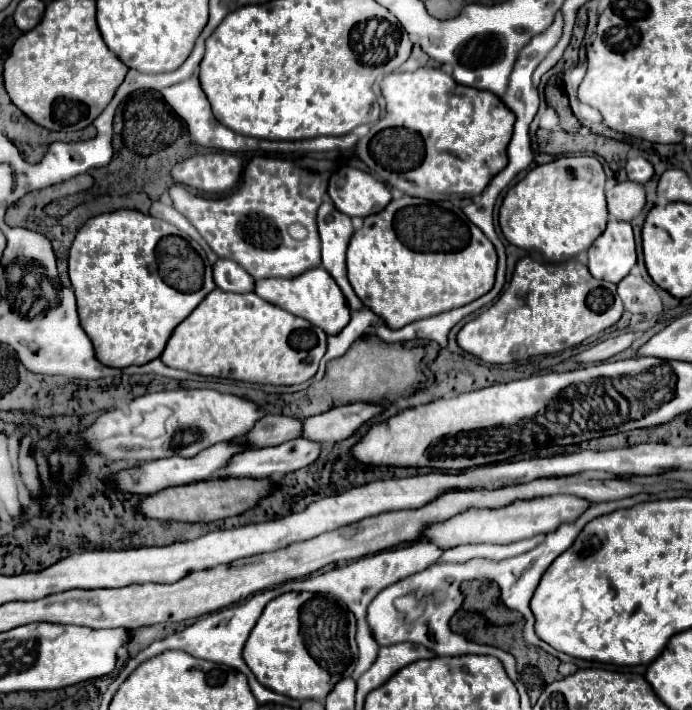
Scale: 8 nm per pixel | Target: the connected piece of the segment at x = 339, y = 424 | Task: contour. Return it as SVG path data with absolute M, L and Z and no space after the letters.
M347 404L303 420L303 438L333 444L353 436L361 426L383 414L387 404Z

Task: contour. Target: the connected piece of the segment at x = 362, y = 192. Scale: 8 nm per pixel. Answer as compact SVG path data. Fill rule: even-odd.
M341 166L329 180L329 190L335 208L347 216L371 216L381 212L391 202L391 192L371 174L351 166Z

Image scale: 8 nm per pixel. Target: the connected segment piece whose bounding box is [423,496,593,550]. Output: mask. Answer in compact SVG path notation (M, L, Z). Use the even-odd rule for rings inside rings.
M545 496L539 500L523 500L523 502L517 500L515 504L509 504L507 508L463 512L443 524L435 524L427 528L423 536L435 542L441 550L453 548L459 544L511 544L523 538L531 538L535 534L555 532L559 524L575 522L591 504L593 504L591 500L579 498L579 496Z

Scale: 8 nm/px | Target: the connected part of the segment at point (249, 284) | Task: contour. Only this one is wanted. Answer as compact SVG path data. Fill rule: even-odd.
M217 260L213 266L213 278L217 288L223 292L251 292L255 288L255 280L233 260Z

